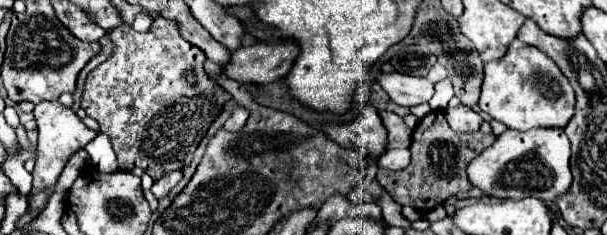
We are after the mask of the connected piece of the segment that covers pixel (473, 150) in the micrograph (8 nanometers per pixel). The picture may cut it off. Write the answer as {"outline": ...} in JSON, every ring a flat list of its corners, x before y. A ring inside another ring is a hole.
{"outline":[[432,111,418,121,412,133,412,145,410,145,412,163,404,171,378,169,378,183,392,195,396,203,410,205,422,213,432,211,434,207,438,207,458,191,470,189,470,181,466,179,466,167,494,141,496,137,492,133,482,133,482,131,456,133,446,123,442,111]]}

